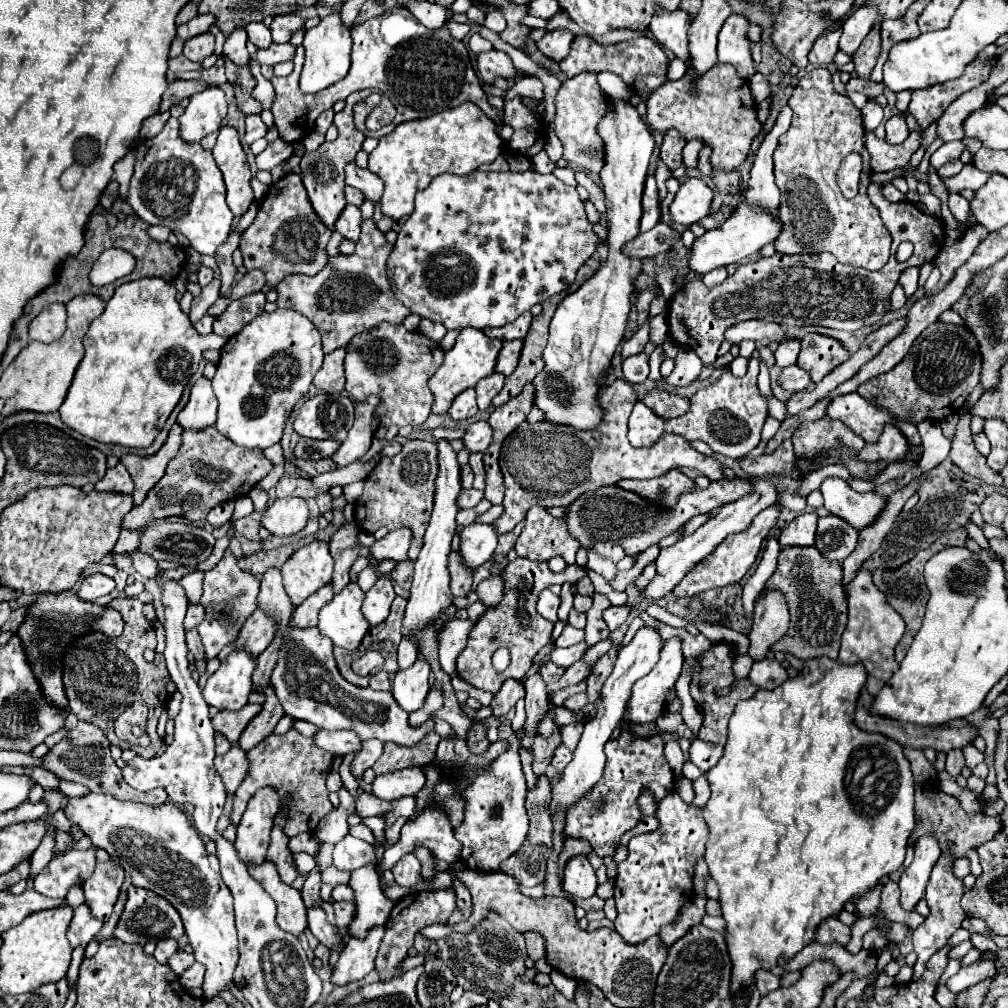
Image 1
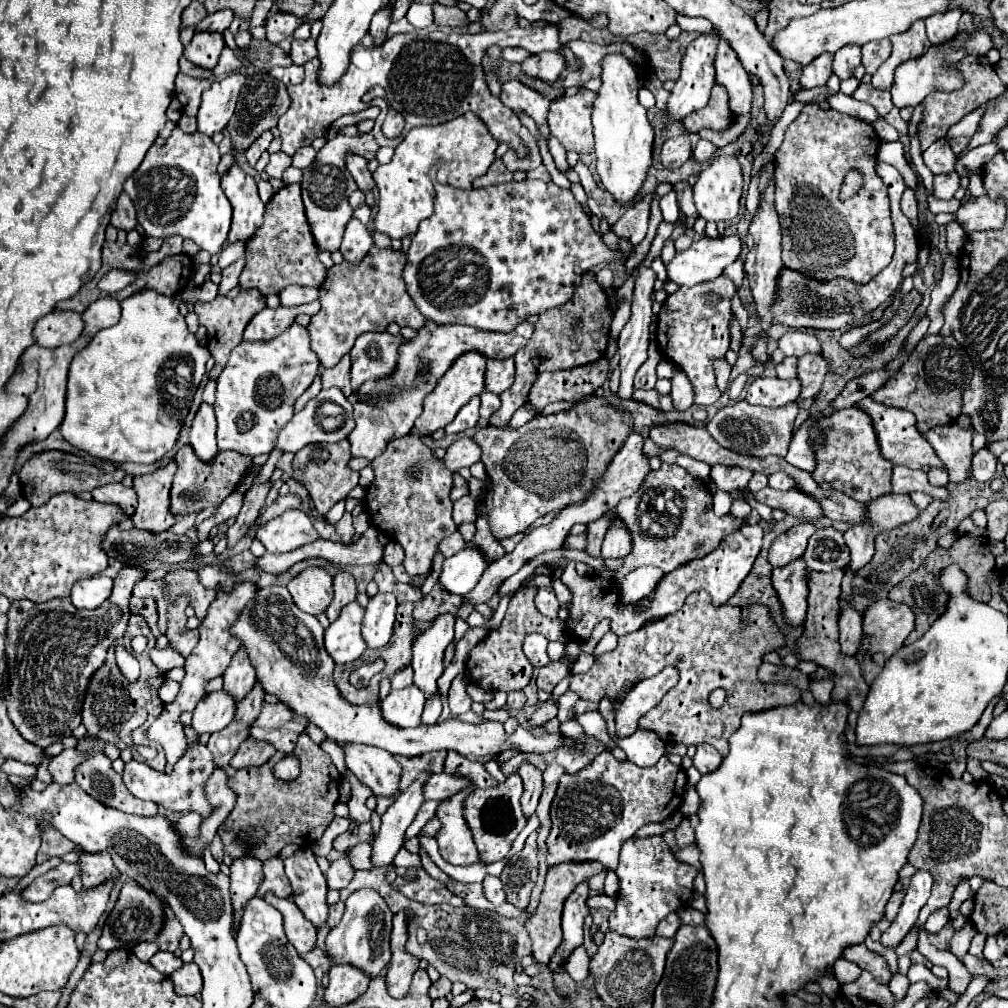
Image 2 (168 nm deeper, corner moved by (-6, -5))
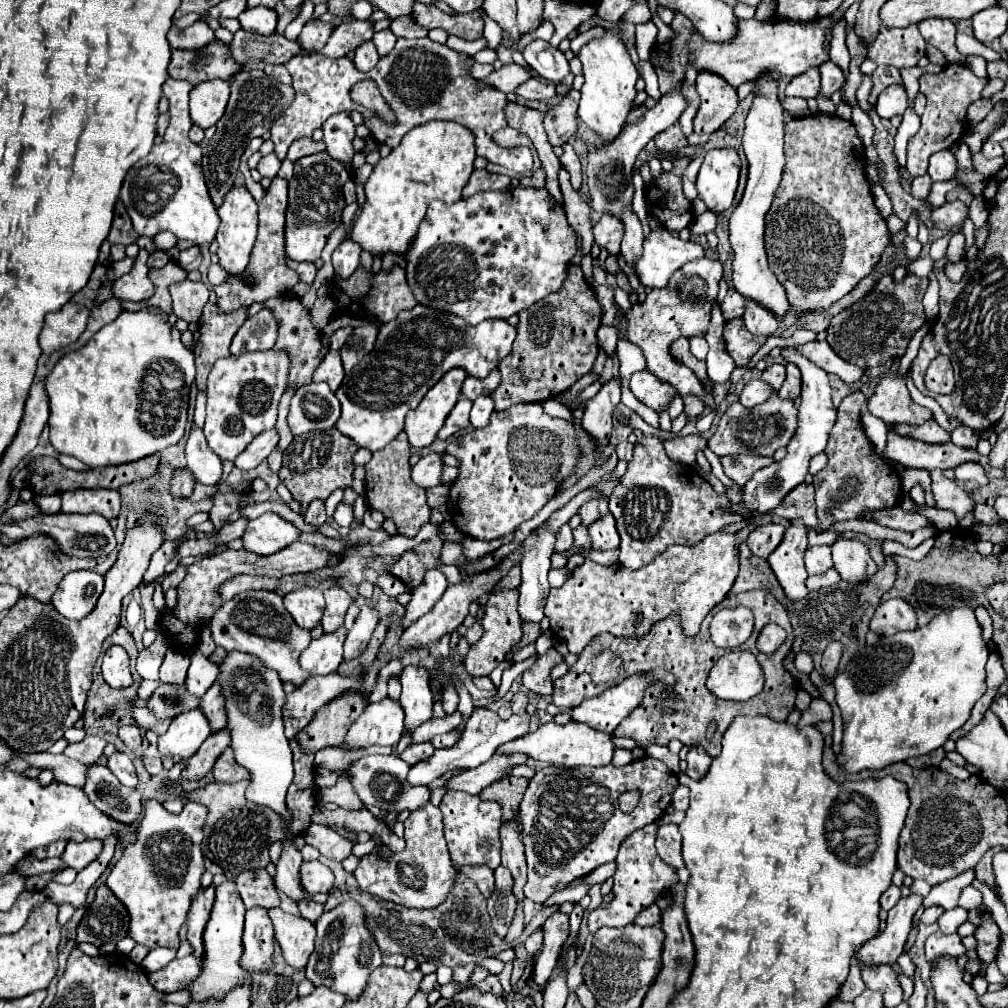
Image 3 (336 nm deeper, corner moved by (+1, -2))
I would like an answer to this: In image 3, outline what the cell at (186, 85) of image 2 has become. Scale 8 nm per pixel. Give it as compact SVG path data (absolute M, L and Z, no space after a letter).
M167 78L163 84L163 96L169 98L171 122L165 130L163 142L141 158L125 176L121 188L121 200L133 220L133 228L139 236L157 236L163 230L171 230L177 238L187 238L197 244L213 242L219 228L219 214L209 198L203 178L201 148L189 140L187 132L193 126L189 118L189 92L193 84Z

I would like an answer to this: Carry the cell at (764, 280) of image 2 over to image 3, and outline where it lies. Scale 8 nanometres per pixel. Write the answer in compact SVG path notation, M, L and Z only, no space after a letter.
M747 302L747 310L743 314L743 322L745 328L753 334L753 336L771 336L777 332L779 322L773 314L769 314L769 310L765 310L763 306L759 306L757 302Z

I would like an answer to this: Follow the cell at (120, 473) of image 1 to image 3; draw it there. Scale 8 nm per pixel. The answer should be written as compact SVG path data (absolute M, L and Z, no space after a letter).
M67 490L61 494L61 512L71 514L103 514L105 518L117 518L121 500L117 490Z

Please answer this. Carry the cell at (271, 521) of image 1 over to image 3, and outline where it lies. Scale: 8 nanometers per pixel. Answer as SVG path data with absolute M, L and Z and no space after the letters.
M267 512L247 524L247 530L241 536L241 540L245 550L253 554L269 556L295 542L299 534L301 532L291 522L285 522L281 516Z

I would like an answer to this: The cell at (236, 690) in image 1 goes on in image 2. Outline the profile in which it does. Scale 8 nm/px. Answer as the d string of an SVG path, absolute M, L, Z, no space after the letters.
M224 689L208 693L194 709L192 727L198 735L216 733L232 723L236 717L236 699Z

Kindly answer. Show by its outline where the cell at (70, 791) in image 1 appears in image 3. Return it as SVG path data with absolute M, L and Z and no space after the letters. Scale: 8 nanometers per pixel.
M85 736L81 742L77 744L69 744L65 748L65 754L73 760L79 760L81 764L95 764L97 758L103 754L103 748L105 748L107 742L103 742L101 738L91 738L91 736Z

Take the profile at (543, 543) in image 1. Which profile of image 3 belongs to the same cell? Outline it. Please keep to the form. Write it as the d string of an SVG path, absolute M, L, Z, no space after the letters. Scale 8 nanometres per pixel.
M721 532L709 534L693 546L671 546L637 570L629 570L621 562L603 566L587 558L573 570L569 584L549 590L543 612L551 622L551 630L567 644L571 654L581 654L601 632L641 638L649 634L655 622L671 614L679 614L683 634L693 636L711 608L729 594L737 570L739 552L735 550L735 536Z

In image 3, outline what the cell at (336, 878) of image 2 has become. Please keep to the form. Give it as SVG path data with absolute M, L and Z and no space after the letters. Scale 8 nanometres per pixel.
M309 860L301 864L301 886L309 896L319 892L329 892L333 886L333 872L319 860Z

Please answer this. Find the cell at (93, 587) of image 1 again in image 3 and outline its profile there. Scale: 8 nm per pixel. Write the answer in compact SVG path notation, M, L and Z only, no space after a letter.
M77 570L77 572L71 572L67 574L63 580L61 580L61 586L57 588L57 592L53 594L51 598L51 606L63 616L63 618L69 618L69 620L81 620L85 618L97 604L97 598L101 596L103 592L103 576L97 574L95 570Z

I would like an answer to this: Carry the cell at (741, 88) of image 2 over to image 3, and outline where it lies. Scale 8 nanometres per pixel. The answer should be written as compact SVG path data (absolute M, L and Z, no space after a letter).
M699 72L697 94L701 98L701 108L693 120L695 134L715 132L727 118L731 118L739 104L735 88L709 72Z

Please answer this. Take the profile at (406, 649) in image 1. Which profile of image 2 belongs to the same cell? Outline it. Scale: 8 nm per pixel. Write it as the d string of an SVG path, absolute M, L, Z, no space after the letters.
M404 667L404 671L398 671L394 677L392 677L392 689L402 689L406 685L412 683L412 667Z

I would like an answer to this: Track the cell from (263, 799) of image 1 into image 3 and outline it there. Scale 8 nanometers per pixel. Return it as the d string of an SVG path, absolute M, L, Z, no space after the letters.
M227 880L225 884L217 886L215 904L209 916L209 922L205 926L203 944L205 944L205 958L199 970L199 976L193 982L187 982L183 990L189 992L191 1002L207 1002L207 1000L221 1000L229 990L241 986L251 976L241 970L239 958L241 958L241 934L243 934L243 918L245 918L245 906L237 894L237 886L233 880Z

